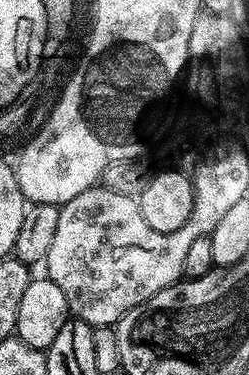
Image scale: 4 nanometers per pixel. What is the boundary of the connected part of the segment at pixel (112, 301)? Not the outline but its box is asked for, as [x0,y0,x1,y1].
[45,189,228,327]

